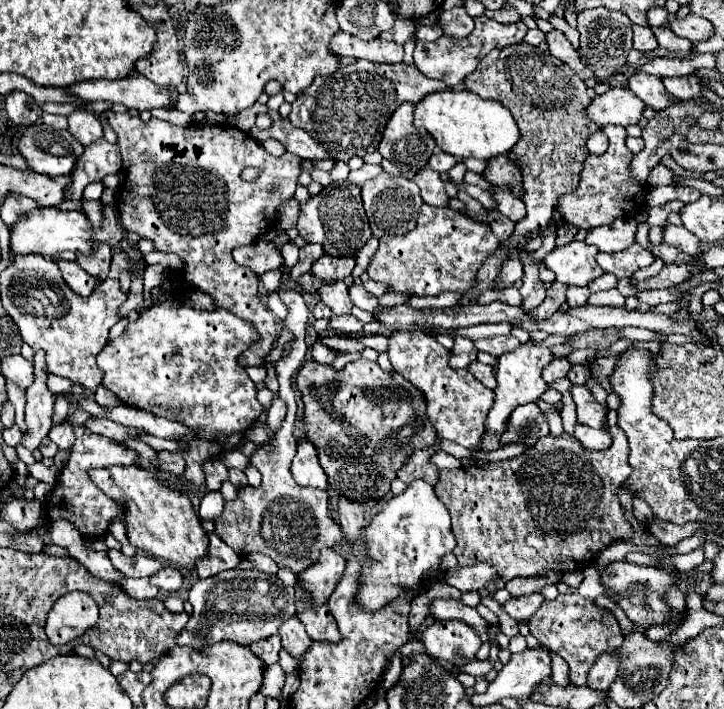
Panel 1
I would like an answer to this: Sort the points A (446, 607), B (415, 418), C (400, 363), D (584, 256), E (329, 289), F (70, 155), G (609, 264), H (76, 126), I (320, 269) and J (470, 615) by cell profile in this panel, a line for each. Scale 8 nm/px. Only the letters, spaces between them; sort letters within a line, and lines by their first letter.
A J
B
C
D
E
F
G
H
I

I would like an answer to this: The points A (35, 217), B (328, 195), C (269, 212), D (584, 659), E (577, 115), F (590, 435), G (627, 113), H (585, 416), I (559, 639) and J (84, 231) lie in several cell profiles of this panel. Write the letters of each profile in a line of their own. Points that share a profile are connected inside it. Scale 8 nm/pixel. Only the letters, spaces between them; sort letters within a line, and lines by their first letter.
A J
B
C
D I
E
F
G
H

